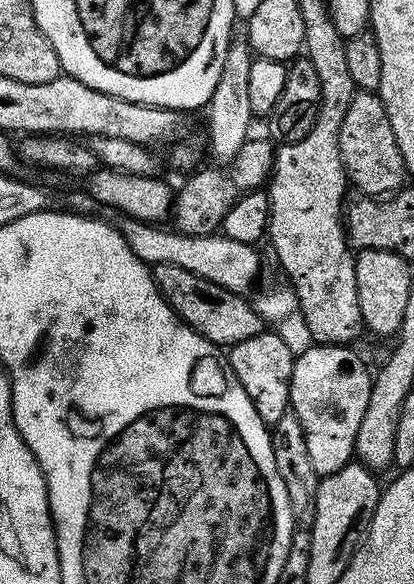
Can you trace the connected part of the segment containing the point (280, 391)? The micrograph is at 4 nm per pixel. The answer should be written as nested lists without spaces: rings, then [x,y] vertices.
[[[265,330],[254,334],[254,338],[246,338],[246,342],[231,345],[226,352],[228,371],[246,390],[246,398],[254,402],[254,410],[258,410],[258,418],[266,425],[280,421],[282,414],[290,410],[290,382],[296,356],[292,348],[276,332]]]

